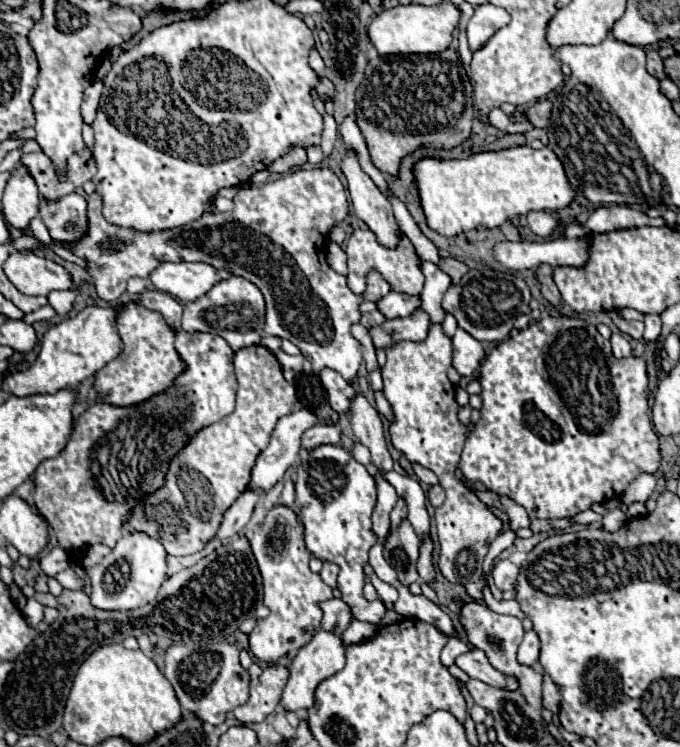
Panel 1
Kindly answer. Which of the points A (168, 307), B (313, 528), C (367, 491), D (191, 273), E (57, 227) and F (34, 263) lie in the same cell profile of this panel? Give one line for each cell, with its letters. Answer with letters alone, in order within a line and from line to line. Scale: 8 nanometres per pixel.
A
B C
D
E
F

